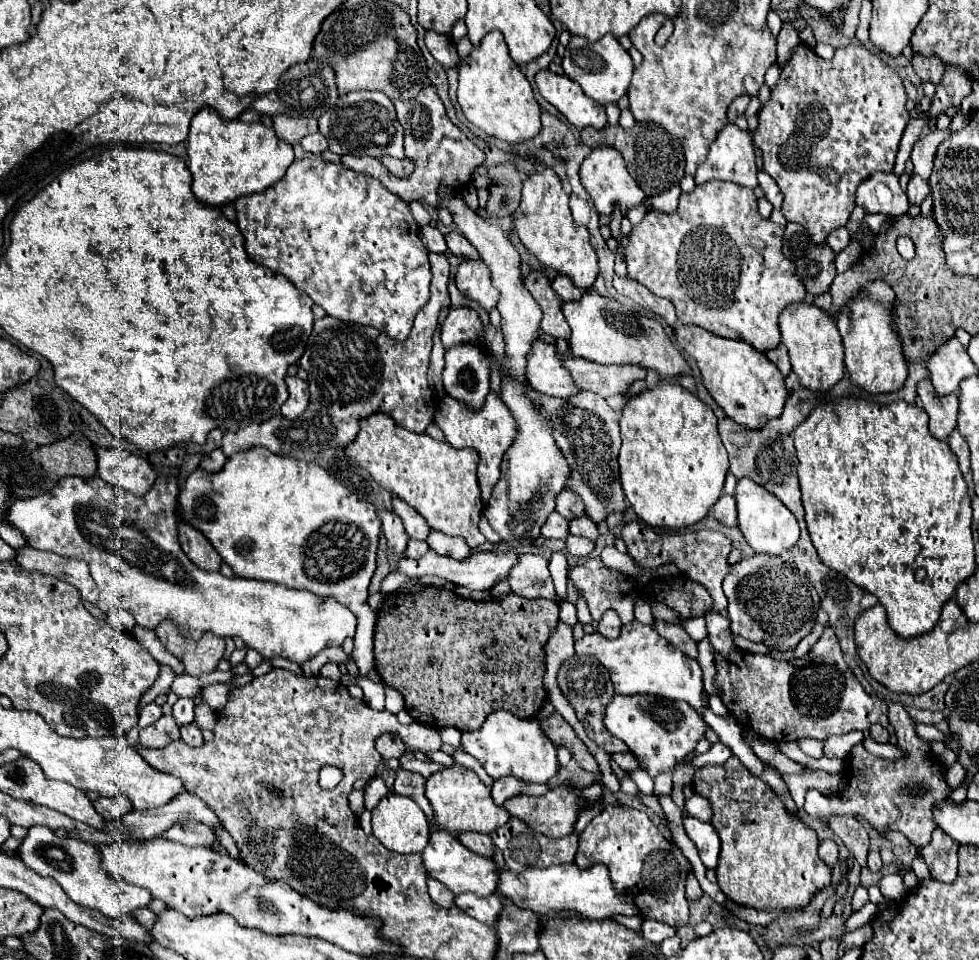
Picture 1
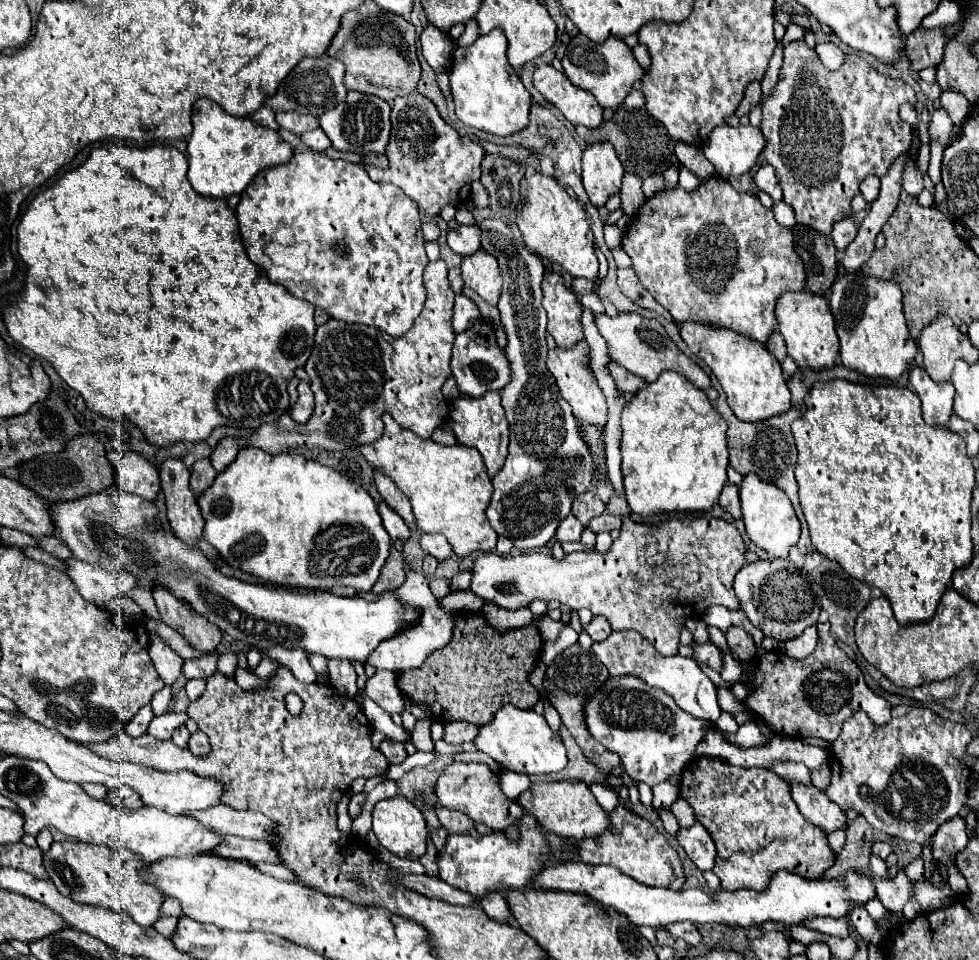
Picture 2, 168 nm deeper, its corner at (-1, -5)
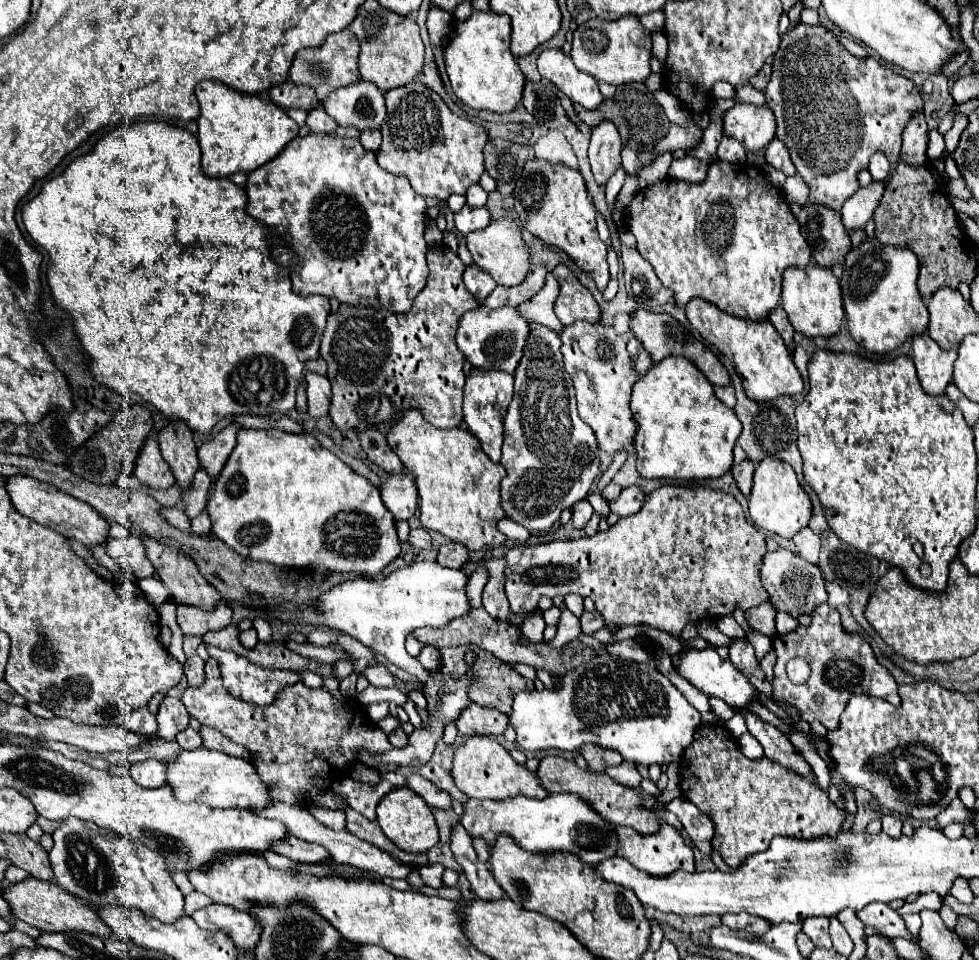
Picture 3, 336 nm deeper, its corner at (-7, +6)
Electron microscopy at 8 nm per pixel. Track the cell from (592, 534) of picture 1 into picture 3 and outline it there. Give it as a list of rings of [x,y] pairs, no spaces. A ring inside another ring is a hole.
[[[628,487],[628,489],[622,489],[616,501],[610,501],[610,511],[620,517],[628,517],[640,511],[642,501],[644,501],[644,493],[640,491],[640,487]]]

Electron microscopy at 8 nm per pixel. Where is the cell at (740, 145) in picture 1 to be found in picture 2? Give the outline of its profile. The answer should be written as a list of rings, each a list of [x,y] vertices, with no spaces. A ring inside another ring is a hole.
[[[722,124],[710,132],[704,144],[704,154],[714,164],[716,174],[728,178],[748,172],[756,164],[764,146],[766,138],[760,128],[750,124],[736,128]]]

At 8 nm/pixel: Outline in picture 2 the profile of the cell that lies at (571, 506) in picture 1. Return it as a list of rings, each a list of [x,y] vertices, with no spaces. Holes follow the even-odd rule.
[[[584,492],[584,494],[578,496],[578,498],[574,500],[574,504],[572,504],[572,514],[574,514],[584,526],[588,526],[588,522],[590,522],[594,516],[602,514],[604,510],[606,510],[606,504],[604,504],[594,492]]]

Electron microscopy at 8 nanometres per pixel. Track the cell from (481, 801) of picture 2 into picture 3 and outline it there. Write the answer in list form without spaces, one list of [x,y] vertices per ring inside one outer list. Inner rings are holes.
[[[470,737],[464,745],[456,747],[454,765],[452,765],[450,773],[456,781],[456,787],[474,799],[504,801],[508,797],[516,797],[516,795],[544,799],[548,795],[542,789],[540,781],[536,781],[536,775],[530,773],[524,765],[518,765],[508,755],[508,751],[498,741],[494,741],[492,737]]]

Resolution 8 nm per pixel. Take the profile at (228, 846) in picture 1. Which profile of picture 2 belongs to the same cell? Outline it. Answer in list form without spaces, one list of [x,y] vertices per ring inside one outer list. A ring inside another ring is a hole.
[[[260,862],[260,864],[256,864],[256,868],[260,872],[264,872],[264,874],[280,878],[280,880],[296,880],[296,874],[290,868],[286,868],[286,866],[276,866],[276,864],[264,864],[264,862]]]

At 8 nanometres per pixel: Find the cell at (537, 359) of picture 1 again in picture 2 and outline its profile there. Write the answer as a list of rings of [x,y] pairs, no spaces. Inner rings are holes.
[[[584,340],[580,344],[574,344],[572,348],[566,348],[566,350],[554,348],[554,350],[548,352],[548,370],[554,374],[562,398],[572,406],[576,420],[604,428],[606,422],[608,422],[606,396],[604,396],[602,388],[598,386],[596,378],[592,376],[588,364],[590,364],[590,346]]]

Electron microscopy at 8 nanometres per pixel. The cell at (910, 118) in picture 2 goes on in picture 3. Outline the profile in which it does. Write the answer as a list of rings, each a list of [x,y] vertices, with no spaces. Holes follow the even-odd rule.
[[[918,113],[904,129],[902,133],[902,151],[900,151],[900,161],[912,167],[922,167],[928,163],[926,157],[928,149],[928,127],[924,121],[924,115]]]

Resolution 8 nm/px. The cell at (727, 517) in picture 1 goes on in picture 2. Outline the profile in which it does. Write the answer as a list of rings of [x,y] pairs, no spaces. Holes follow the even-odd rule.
[[[726,484],[722,494],[720,494],[720,504],[732,514],[734,520],[740,518],[740,496],[738,496],[738,486],[734,484]]]

